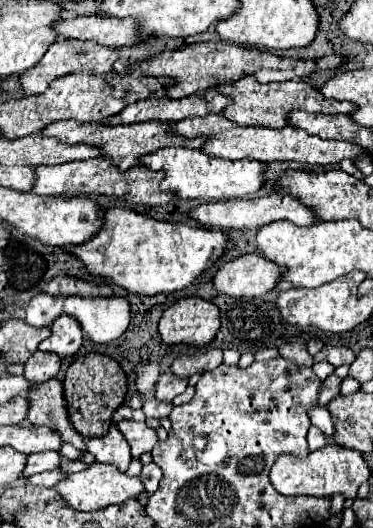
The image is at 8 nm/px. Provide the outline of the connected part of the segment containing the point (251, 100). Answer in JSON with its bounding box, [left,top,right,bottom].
[225,76,357,128]

